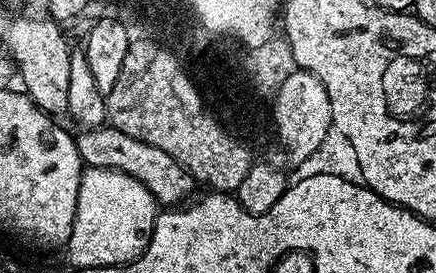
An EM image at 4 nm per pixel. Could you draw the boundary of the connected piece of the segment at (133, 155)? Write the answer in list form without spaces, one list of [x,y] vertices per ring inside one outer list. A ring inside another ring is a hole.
[[[112,126],[81,128],[78,133],[75,139],[82,165],[115,170],[143,182],[154,201],[161,206],[177,206],[192,197],[189,195],[195,189],[194,178],[188,170],[179,166],[179,162],[175,162],[175,158],[171,158],[171,154],[163,154],[163,150],[147,146],[147,142],[139,142],[139,138],[131,138],[131,134],[123,134],[123,130]]]

